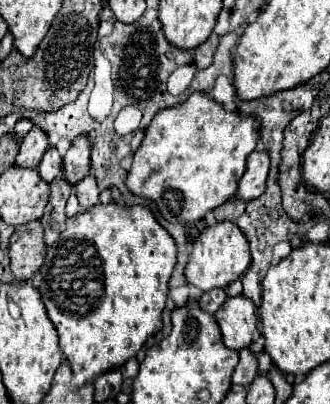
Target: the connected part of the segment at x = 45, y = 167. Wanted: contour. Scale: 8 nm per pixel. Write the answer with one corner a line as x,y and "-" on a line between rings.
49,148
43,154
43,160
37,166
37,170
45,178
45,182
51,182
51,180
59,178
59,174
63,172
63,160
61,160
61,154
57,152
57,148

